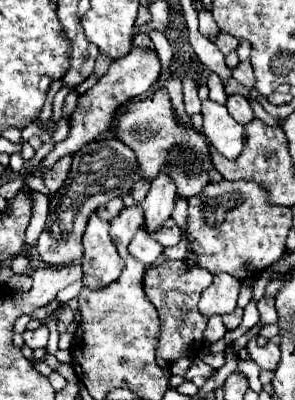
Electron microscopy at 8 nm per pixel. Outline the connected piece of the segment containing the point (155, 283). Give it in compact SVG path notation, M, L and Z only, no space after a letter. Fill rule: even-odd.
M181 260L177 262L163 262L161 266L145 272L145 296L155 304L161 320L159 338L157 338L157 358L177 362L179 358L197 358L203 348L203 332L207 326L205 316L197 312L197 302L201 292L211 284L213 274L205 268L193 266L189 270L181 268Z

